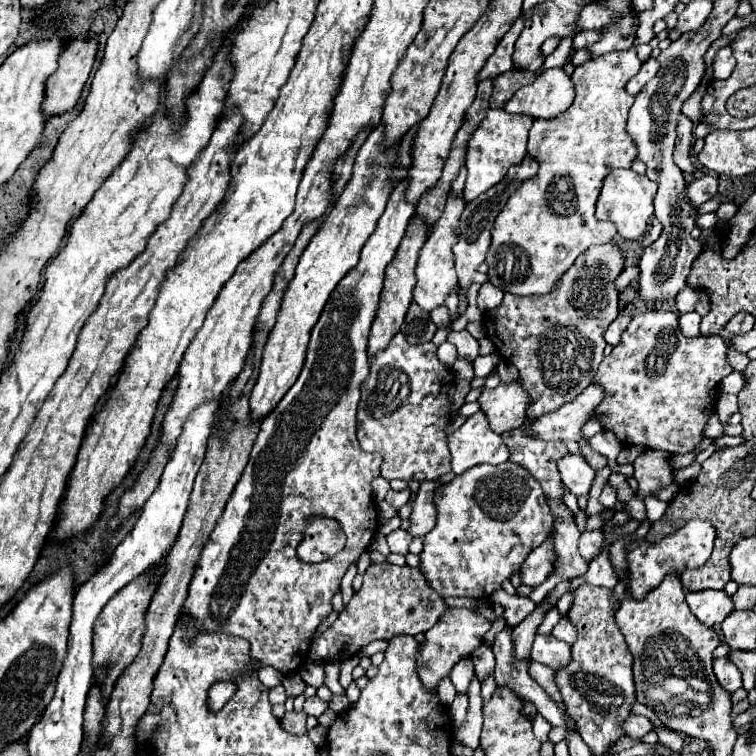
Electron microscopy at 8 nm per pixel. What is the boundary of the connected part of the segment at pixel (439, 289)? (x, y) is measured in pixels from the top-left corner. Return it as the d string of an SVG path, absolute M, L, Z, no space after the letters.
M454 191L448 193L448 201L446 201L446 209L442 213L442 217L432 225L430 235L424 243L424 247L420 249L420 259L416 265L416 287L414 287L414 301L424 309L424 311L432 311L440 305L444 305L446 295L456 289L458 279L456 279L456 269L454 269L454 255L452 255L452 247L458 243L458 219L462 215L466 207L466 201L460 195L456 195Z

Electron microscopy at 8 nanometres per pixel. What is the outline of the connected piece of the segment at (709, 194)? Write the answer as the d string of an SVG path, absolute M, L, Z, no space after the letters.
M702 175L698 179L694 179L688 187L686 187L686 199L692 203L692 205L702 205L706 203L708 199L712 199L718 191L718 179L712 177L712 175Z

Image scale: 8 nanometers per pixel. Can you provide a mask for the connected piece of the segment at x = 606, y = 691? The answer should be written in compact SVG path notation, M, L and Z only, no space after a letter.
M580 585L574 591L574 603L568 619L578 627L578 641L572 645L572 661L568 667L556 671L556 685L566 703L566 711L578 725L578 733L586 739L592 753L600 755L620 737L624 737L622 721L628 717L634 695L632 655L624 643L622 633L614 623L612 589Z

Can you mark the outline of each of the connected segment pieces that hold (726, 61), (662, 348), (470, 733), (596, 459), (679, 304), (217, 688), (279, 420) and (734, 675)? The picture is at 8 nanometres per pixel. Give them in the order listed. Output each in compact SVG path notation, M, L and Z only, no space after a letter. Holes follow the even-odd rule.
M724 47L718 51L718 55L714 57L714 79L728 79L734 71L736 59L730 51L730 47Z
M646 311L636 315L624 331L620 345L602 359L592 379L592 383L604 387L604 401L596 407L596 411L592 411L592 419L600 421L606 431L612 431L626 445L634 443L648 449L660 449L670 455L694 451L694 447L704 439L704 429L710 417L716 413L716 397L710 393L734 371L727 361L727 349L722 337L684 337L678 329L678 313Z
M474 676L470 689L468 689L468 713L466 713L466 721L460 725L460 729L456 731L456 741L476 749L480 743L480 731L482 731L482 697L481 697L481 683L477 677Z
M580 441L578 445L580 445L580 451L582 451L584 459L590 463L590 467L592 467L594 471L598 471L598 469L602 469L602 467L606 465L606 457L602 457L602 455L596 453L596 451L592 451L586 441Z
M686 287L684 291L680 291L680 295L676 297L676 311L678 313L688 313L694 309L698 301L698 291L692 287Z
M216 681L208 691L208 709L212 713L218 713L224 707L224 703L228 703L228 699L234 695L234 691L236 691L234 681Z
M400 181L392 191L386 211L378 219L374 233L360 253L358 265L332 291L316 327L312 329L308 355L300 377L274 407L272 415L268 415L268 419L264 419L260 425L248 467L236 483L236 491L232 491L232 499L228 499L228 507L224 507L224 515L220 517L220 523L216 523L196 563L188 597L180 613L188 615L188 623L184 623L186 643L192 641L192 635L200 635L200 631L238 635L252 643L250 665L254 669L270 665L282 675L296 673L308 659L312 635L332 613L332 595L340 589L346 569L360 557L362 551L368 549L378 529L378 513L376 503L372 501L370 483L380 475L382 455L360 449L356 439L356 409L360 401L360 385L368 377L370 367L366 345L370 325L378 309L384 269L394 259L406 225L414 215L414 205L406 201L404 187L406 183ZM308 515L324 515L338 521L348 539L346 549L324 563L308 565L298 561L296 547L302 541Z
M728 657L714 659L714 673L716 673L720 685L722 685L726 691L734 693L736 689L742 687L742 683L740 683L740 671L738 671L738 667L736 667Z

